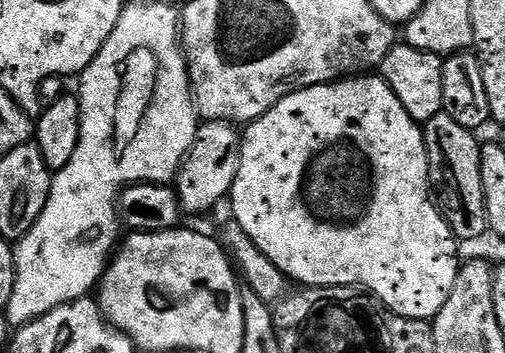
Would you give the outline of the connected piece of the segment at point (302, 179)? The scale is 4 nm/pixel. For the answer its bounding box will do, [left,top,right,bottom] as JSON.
[228,73,460,321]

